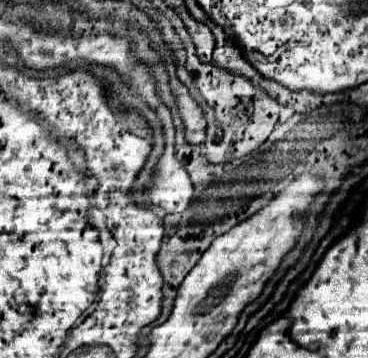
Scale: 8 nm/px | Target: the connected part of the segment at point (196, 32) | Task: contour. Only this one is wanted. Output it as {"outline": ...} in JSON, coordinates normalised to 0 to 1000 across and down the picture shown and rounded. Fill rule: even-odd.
{"outline":[[[505,45],[495,61],[500,61],[511,95],[522,101],[522,117],[533,128],[533,156],[549,162],[554,173],[571,173],[571,156],[582,140],[582,101],[565,84],[565,73],[549,61],[533,61],[522,45]]]}

